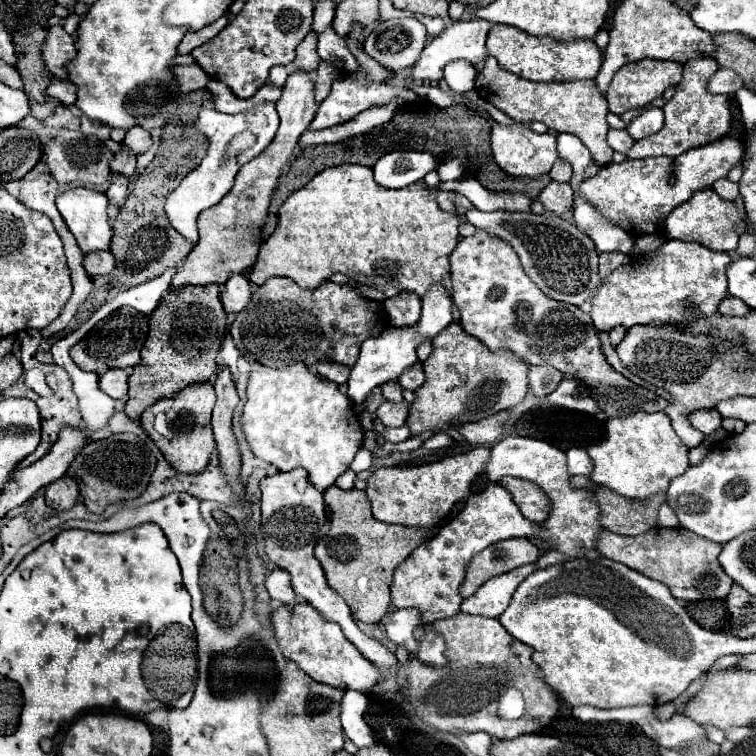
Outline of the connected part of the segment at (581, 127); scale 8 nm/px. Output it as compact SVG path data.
M488 56L484 62L484 68L480 70L476 78L476 90L482 98L486 98L486 84L488 84L488 102L500 108L504 114L518 122L532 122L540 120L548 128L554 128L556 132L570 132L576 134L586 148L590 150L594 162L598 166L606 166L612 162L614 150L606 142L608 132L608 102L606 98L594 88L594 80L570 80L570 82L530 82L520 76L514 76L512 72L500 68L494 56Z

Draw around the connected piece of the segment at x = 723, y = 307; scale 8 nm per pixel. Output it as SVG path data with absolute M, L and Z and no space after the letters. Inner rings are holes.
M726 296L722 300L722 304L718 306L718 312L724 316L744 316L748 312L746 304L742 304L742 300L736 300L734 296Z

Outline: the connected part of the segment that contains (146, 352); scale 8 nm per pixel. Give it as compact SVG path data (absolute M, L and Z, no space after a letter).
M218 284L184 286L180 290L170 290L160 300L148 320L150 332L140 350L142 360L128 378L130 392L124 408L128 418L140 420L140 414L160 398L174 398L186 386L208 382L210 376L218 372L216 354L228 328L218 294Z

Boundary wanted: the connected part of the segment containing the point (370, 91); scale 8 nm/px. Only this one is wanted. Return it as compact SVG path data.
M356 72L354 76L338 78L338 80L334 80L328 98L320 104L316 116L314 116L312 124L310 124L310 130L324 130L324 128L332 128L332 126L344 124L344 122L352 120L356 114L364 112L366 108L384 106L390 100L398 98L400 94L402 94L402 88L398 88L398 86L394 86L390 82L372 82L372 80L368 80L368 76L364 72Z

